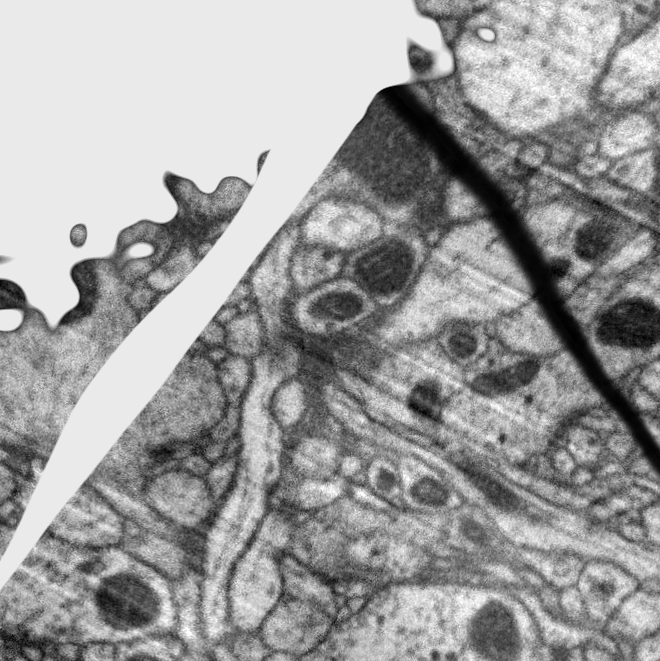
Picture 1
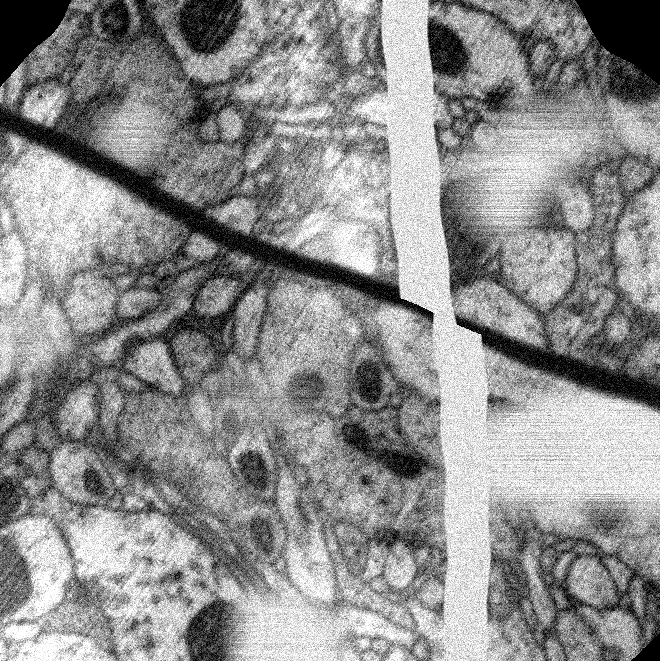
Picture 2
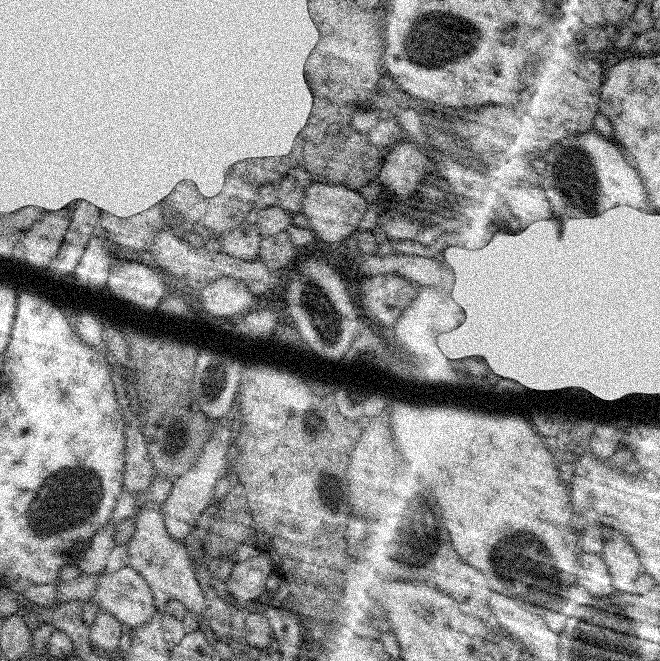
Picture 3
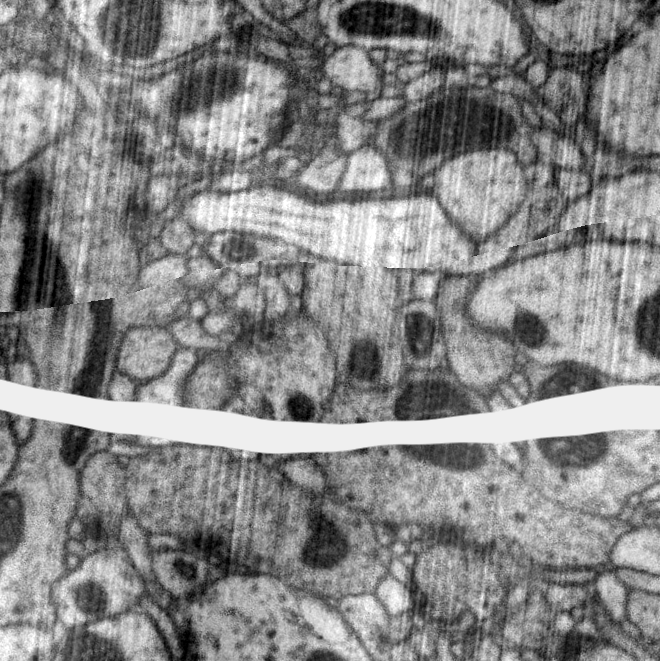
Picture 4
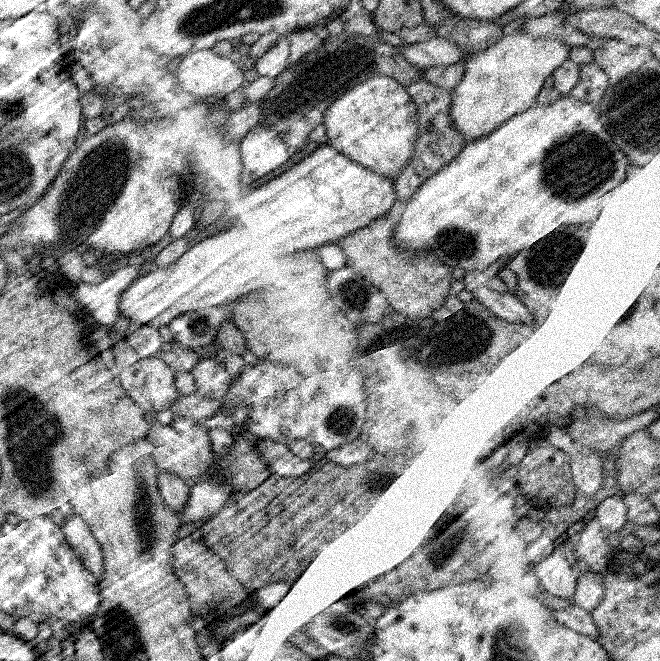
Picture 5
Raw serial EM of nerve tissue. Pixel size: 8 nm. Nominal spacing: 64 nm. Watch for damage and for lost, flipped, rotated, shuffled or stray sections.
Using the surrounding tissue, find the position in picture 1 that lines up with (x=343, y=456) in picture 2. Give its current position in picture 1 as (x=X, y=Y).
(x=482, y=409)

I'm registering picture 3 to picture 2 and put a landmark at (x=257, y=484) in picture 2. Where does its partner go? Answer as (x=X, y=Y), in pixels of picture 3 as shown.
(x=202, y=401)

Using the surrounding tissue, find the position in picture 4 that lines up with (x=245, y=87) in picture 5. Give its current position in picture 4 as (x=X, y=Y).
(x=383, y=99)

